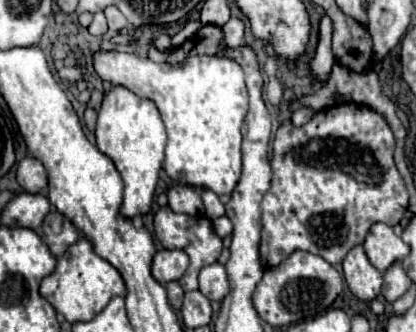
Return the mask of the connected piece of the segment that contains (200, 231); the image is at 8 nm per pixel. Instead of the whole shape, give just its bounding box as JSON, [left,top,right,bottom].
[155,206,223,292]

